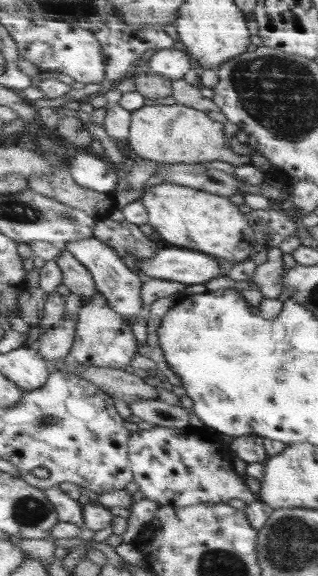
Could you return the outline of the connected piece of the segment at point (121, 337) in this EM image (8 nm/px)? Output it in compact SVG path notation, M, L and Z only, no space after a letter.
M97 291L93 301L87 301L80 313L79 330L75 347L71 350L69 357L97 367L129 368L139 353L139 341L133 333L132 325L127 322L111 305L107 297Z

